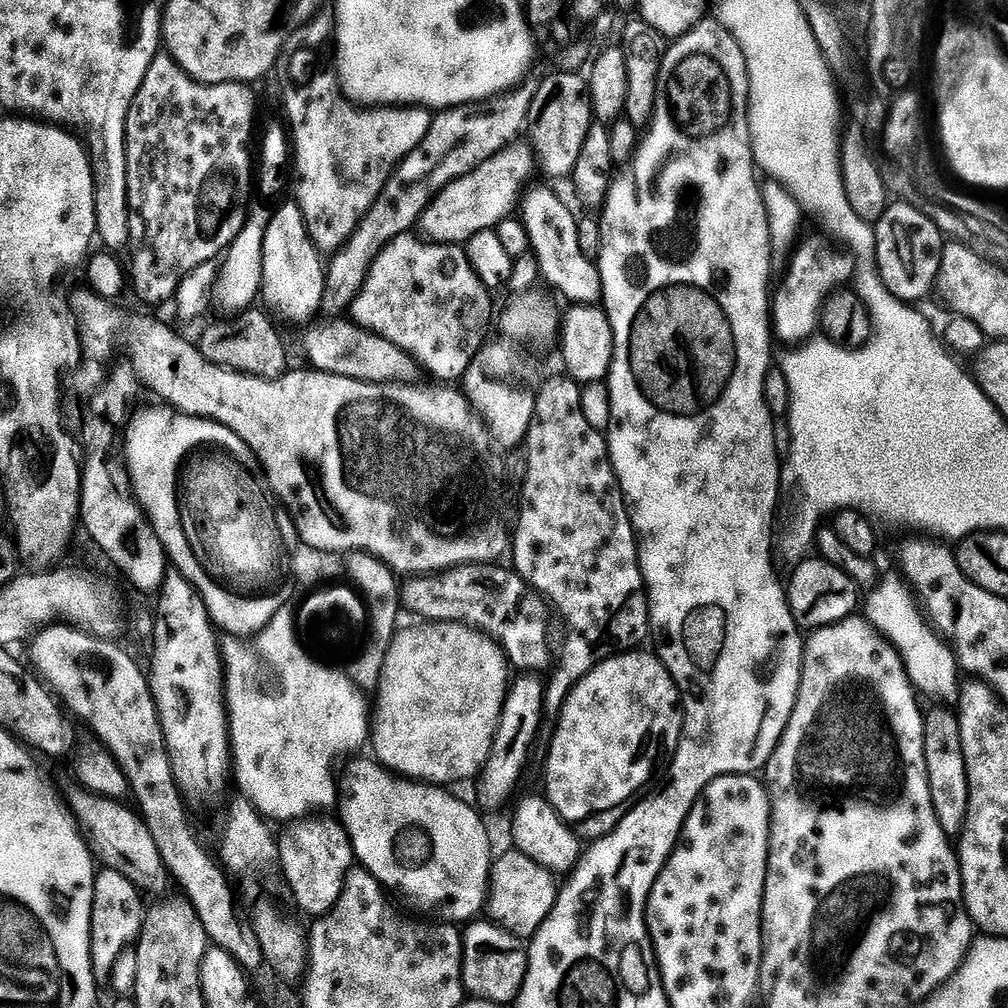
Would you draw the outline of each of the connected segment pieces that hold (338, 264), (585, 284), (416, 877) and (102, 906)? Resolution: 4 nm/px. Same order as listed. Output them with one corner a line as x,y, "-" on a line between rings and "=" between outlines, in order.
513,90
507,94
501,94
490,100
477,100
474,104
459,104
456,108
446,108
440,111
437,111
432,118
432,125
430,126
430,130
426,130
426,138
422,138
422,142
418,142
418,146
414,151
409,154
409,156
404,159
404,161
392,171
392,176
386,182
386,186
380,192
379,198
372,203
370,206
370,210
364,217
360,220
360,225
356,228
356,231
353,232
352,237
346,241
343,248
340,249
339,252
335,253
327,261
326,264
326,275
324,277
324,297
322,298
322,302
320,303
320,312
323,315
328,316
336,316
332,318
340,318
340,316
349,311
352,307
352,303
356,301
357,296
359,296
360,292
364,288
364,283
366,282
366,278
368,277
368,271
370,270
370,266
375,260
378,258
378,254
382,249
384,249
387,244
393,240
394,238
398,238
399,236
403,236
405,234
411,233
413,229
417,227
420,223
420,217
424,215
424,212
430,205
432,204
432,199
438,195
446,186
450,186
450,182
454,182
458,178
462,178
466,174
470,174
474,169
479,166
482,162
486,162
489,160
491,156
494,154
498,154
501,152
504,147
507,147
517,136
515,136
524,126
529,123
530,117
528,111
530,110
530,106
532,105
531,98
516,98
516,91
=
536,188
523,197
520,219
527,230
529,247
533,252
537,269
547,282
578,306
592,306
603,299
601,274
595,261
586,258
578,245
579,224
565,202
548,188
=
372,758
352,760
344,777
338,780
338,819
348,831
355,859
385,889
401,888
424,904
445,908
453,921
468,922
479,917
476,915
485,907
494,851
488,845
488,832
477,809
444,790
427,782
401,778
=
113,868
97,871
94,882
94,902
92,903
92,921
90,922
90,958
92,959
92,973
97,985
104,983
112,976
120,955
140,937
142,917
145,907
140,906
142,892
134,887
121,872

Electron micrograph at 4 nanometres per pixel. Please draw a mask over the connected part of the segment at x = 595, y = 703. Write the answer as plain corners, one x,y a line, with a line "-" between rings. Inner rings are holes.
624,652
621,656
610,657
605,664
597,663
573,684
572,691
563,697
561,704
564,705
560,708
560,721
544,760
542,792
556,813
572,826
619,804
627,805
633,799
631,796
651,778
660,739
665,736
669,745
679,744
684,726
682,693
659,655
652,653
651,656
648,652

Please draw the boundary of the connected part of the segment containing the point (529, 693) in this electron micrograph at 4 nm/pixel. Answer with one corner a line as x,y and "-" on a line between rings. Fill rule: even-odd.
524,674
520,678
521,680
513,679
507,689
504,709
500,721
496,723
496,736
492,740
488,761
480,769
480,775
475,781
475,803
484,814
498,811
508,799
513,799
512,791
515,790
516,783
524,772
524,763
528,760
528,747
535,742
536,731
540,728
540,715
544,712
544,688
540,685
541,677
536,674

